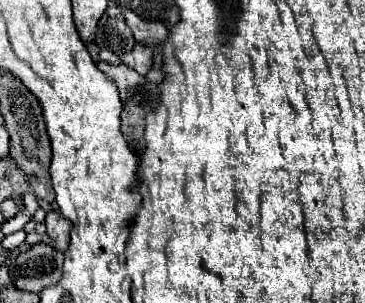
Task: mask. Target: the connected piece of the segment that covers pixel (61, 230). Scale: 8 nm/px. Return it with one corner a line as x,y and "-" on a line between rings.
49,212
45,218
45,226
47,226
47,234
53,238
55,248
65,252
69,246
69,232
73,224
67,218
63,218
59,212

